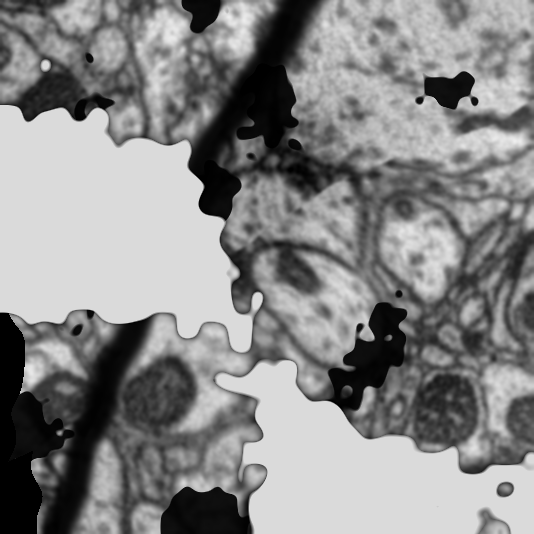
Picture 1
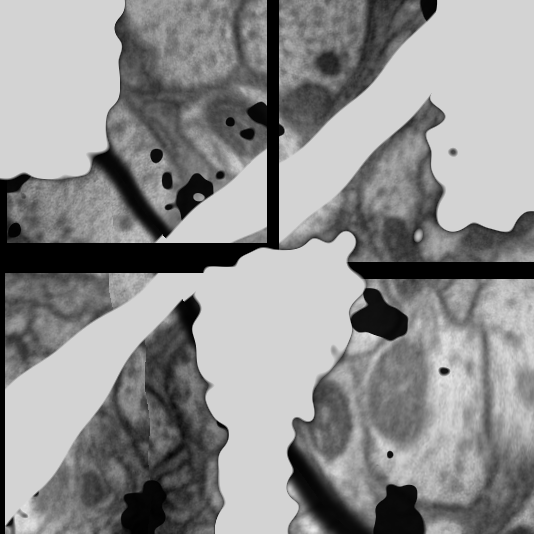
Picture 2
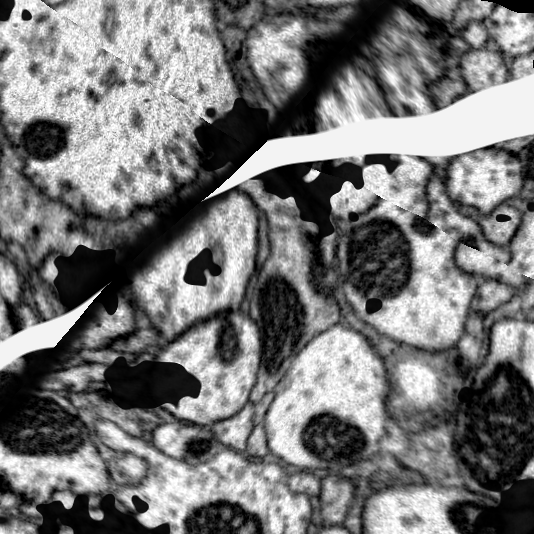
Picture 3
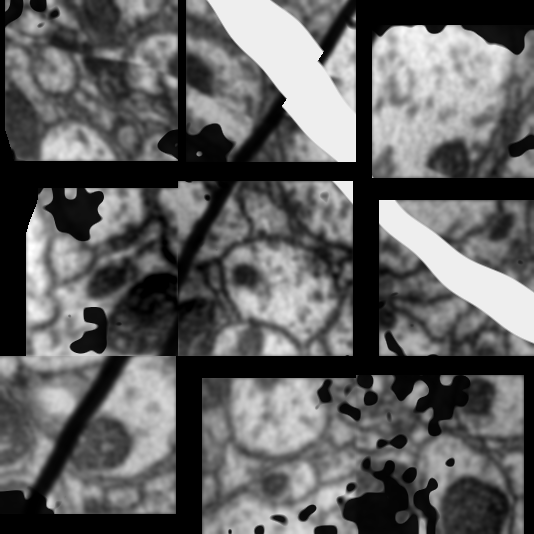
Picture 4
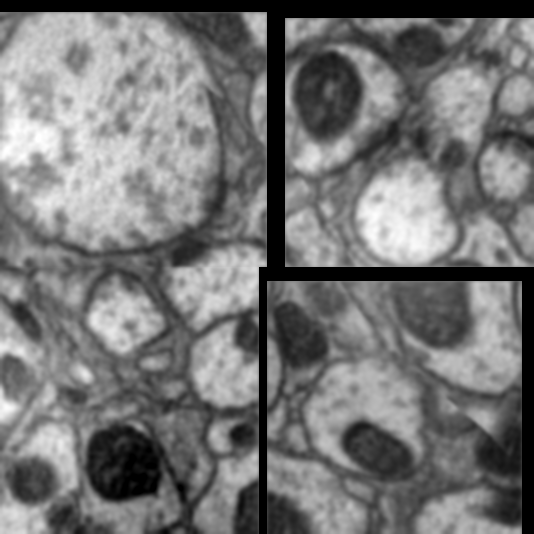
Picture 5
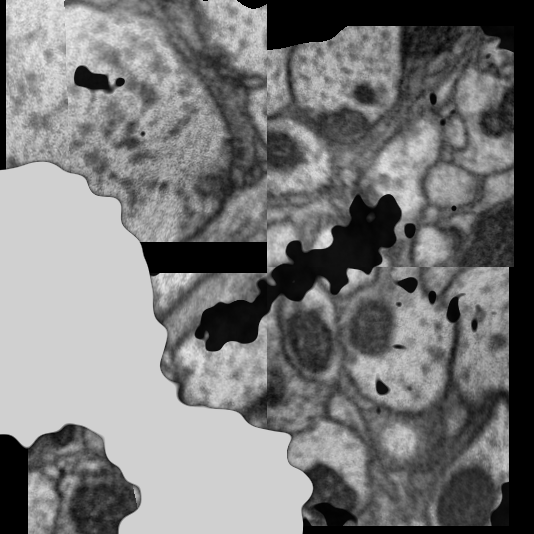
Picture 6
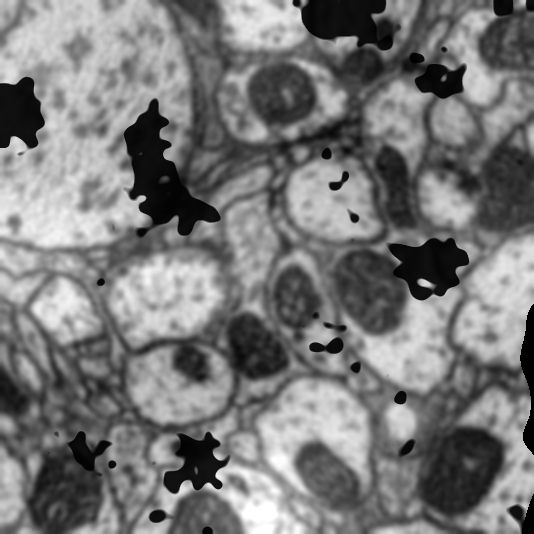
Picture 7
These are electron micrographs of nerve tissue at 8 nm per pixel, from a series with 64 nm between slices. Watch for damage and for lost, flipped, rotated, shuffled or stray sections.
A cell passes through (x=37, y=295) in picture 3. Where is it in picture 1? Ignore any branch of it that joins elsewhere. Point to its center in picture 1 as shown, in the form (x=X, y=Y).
(x=485, y=244)

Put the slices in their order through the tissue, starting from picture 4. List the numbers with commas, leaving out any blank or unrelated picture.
4, 3, 1, 5, 7, 2, 6

